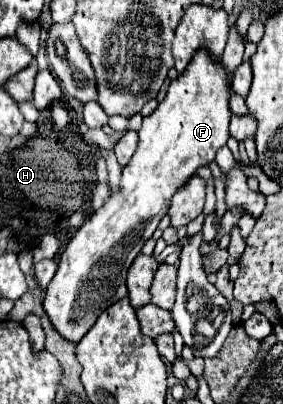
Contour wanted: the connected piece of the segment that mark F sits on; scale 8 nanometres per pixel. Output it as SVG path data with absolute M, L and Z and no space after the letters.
M203 50L191 60L187 70L171 82L165 100L155 108L155 112L143 118L139 132L139 144L131 158L131 162L121 172L119 190L111 190L107 202L95 210L89 220L75 232L63 254L59 256L59 266L53 280L47 286L47 294L43 300L43 308L55 326L55 330L69 342L79 342L87 330L95 324L99 314L107 310L111 304L127 296L127 270L145 246L145 242L153 236L163 216L167 216L173 194L187 184L187 180L197 172L197 168L213 162L217 150L225 146L229 138L229 118L233 116L229 110L231 96L231 80L227 78L221 62L211 60L211 56Z

